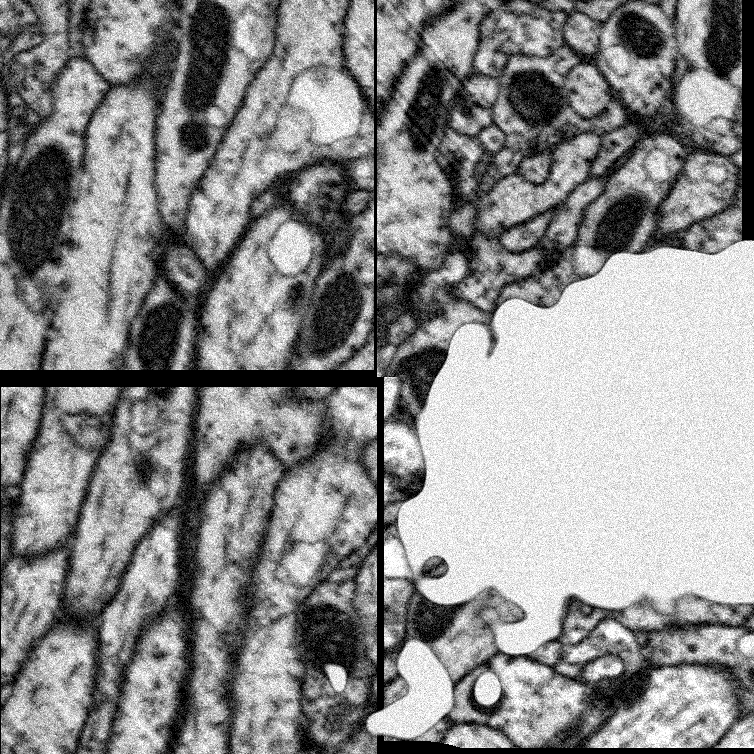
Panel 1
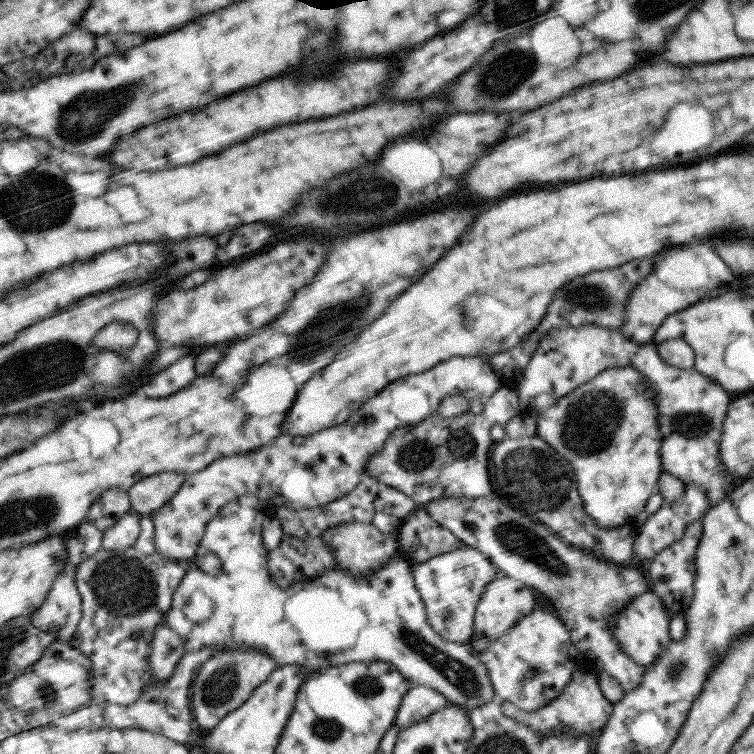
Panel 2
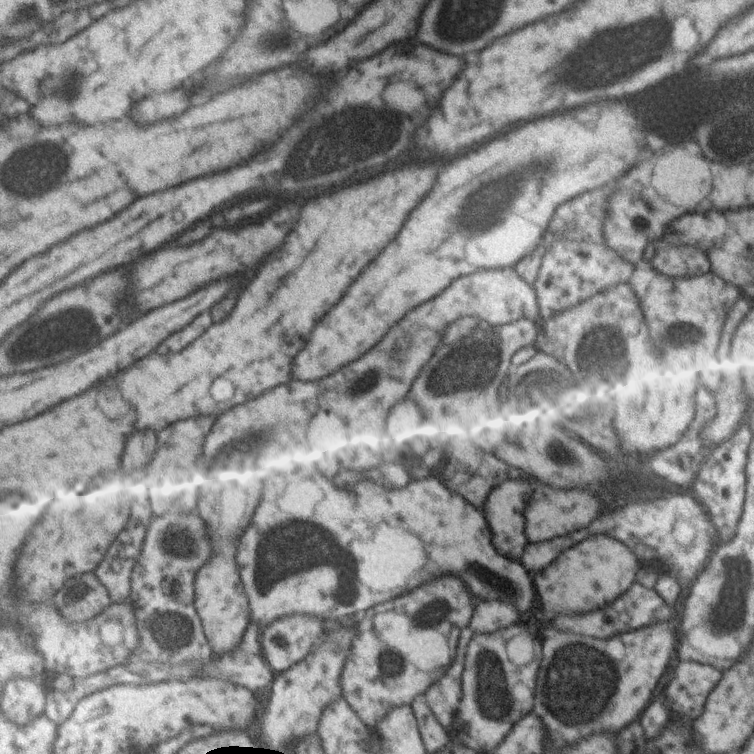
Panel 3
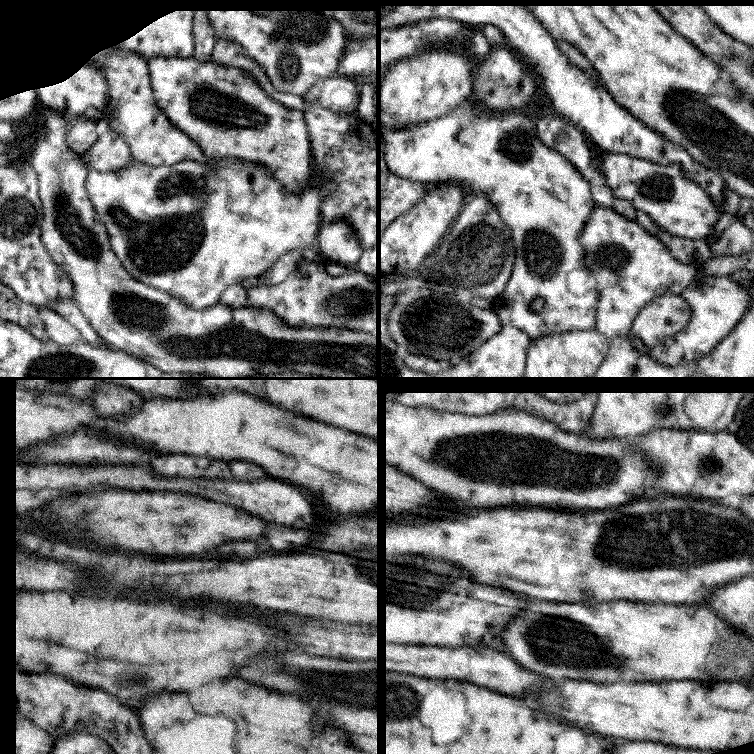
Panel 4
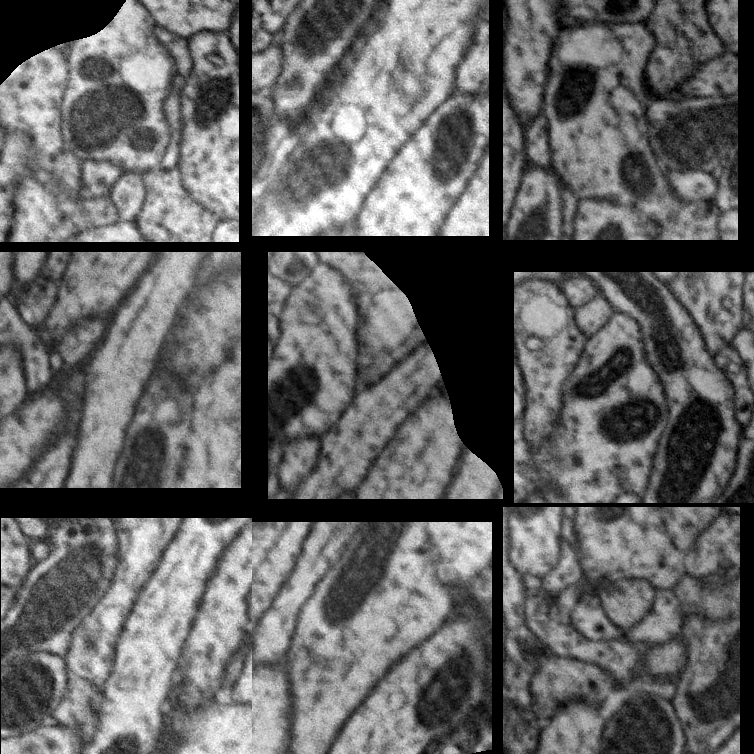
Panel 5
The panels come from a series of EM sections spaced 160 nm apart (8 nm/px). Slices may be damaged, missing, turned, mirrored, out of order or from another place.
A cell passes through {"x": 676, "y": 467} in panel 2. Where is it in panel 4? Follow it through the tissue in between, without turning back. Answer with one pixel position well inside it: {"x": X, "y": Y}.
{"x": 632, "y": 267}

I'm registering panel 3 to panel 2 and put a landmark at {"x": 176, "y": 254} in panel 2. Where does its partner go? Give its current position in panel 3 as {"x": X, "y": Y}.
{"x": 180, "y": 208}

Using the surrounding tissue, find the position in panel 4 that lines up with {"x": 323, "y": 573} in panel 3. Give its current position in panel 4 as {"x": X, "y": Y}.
{"x": 179, "y": 202}

